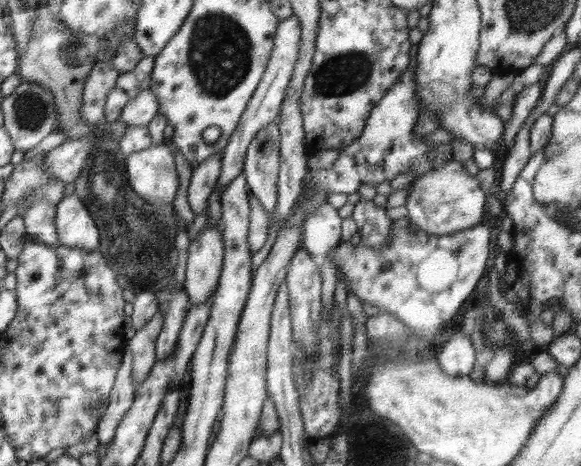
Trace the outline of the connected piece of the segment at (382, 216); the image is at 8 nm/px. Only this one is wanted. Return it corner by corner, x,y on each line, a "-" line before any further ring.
357,198
350,218
355,220
361,244
370,249
384,247
391,240
390,226
393,221
386,214
386,209
379,207
372,200

